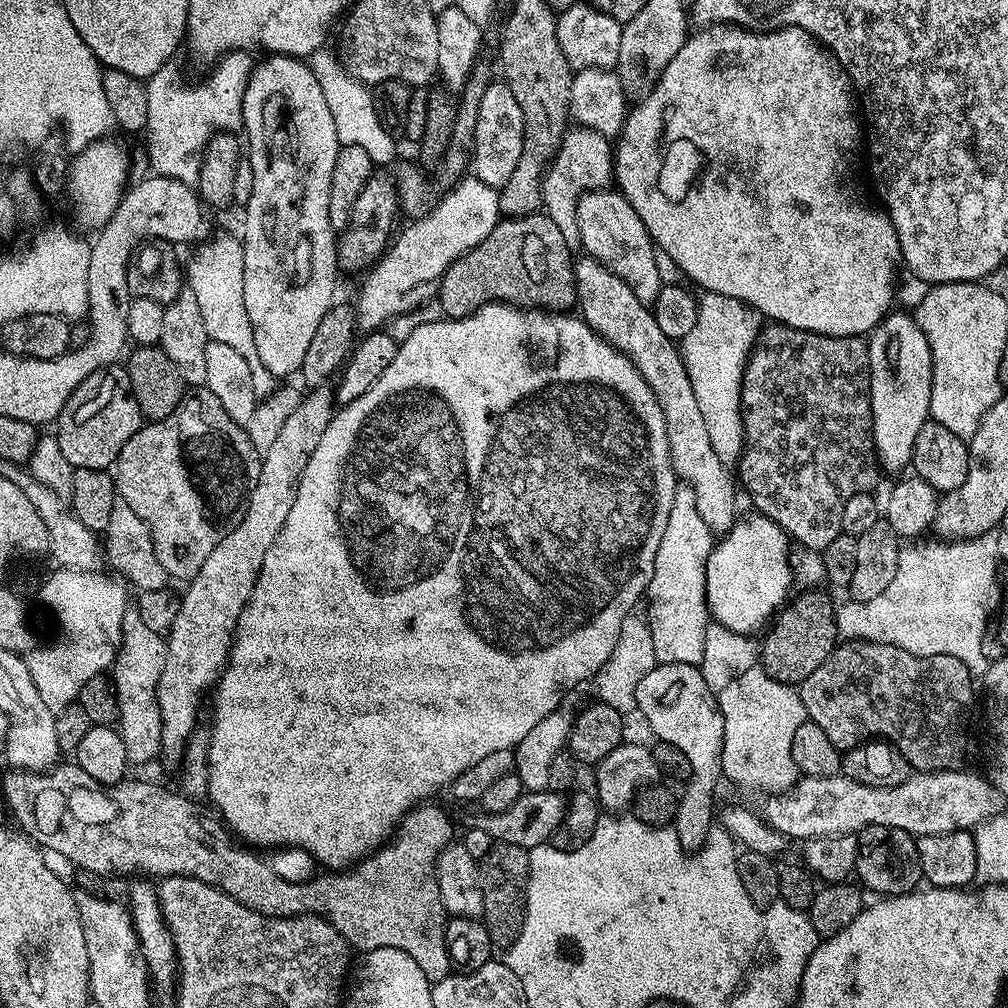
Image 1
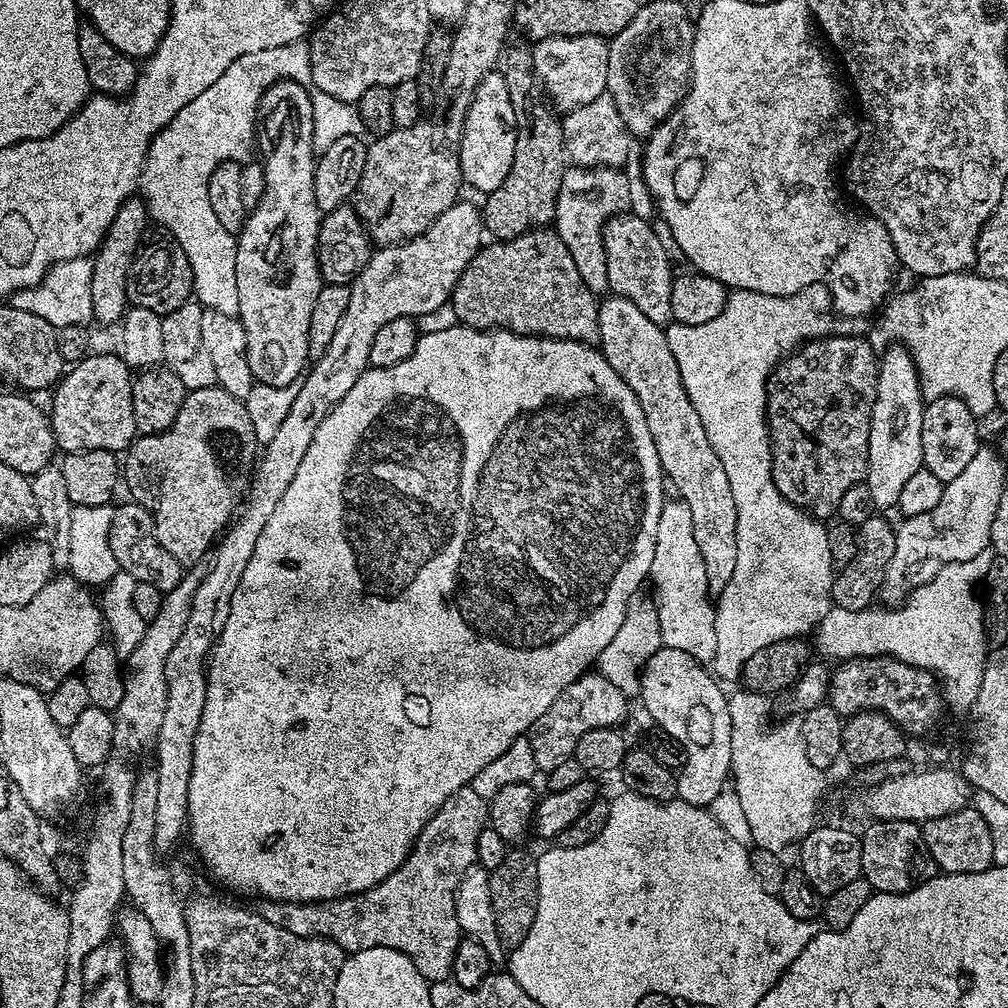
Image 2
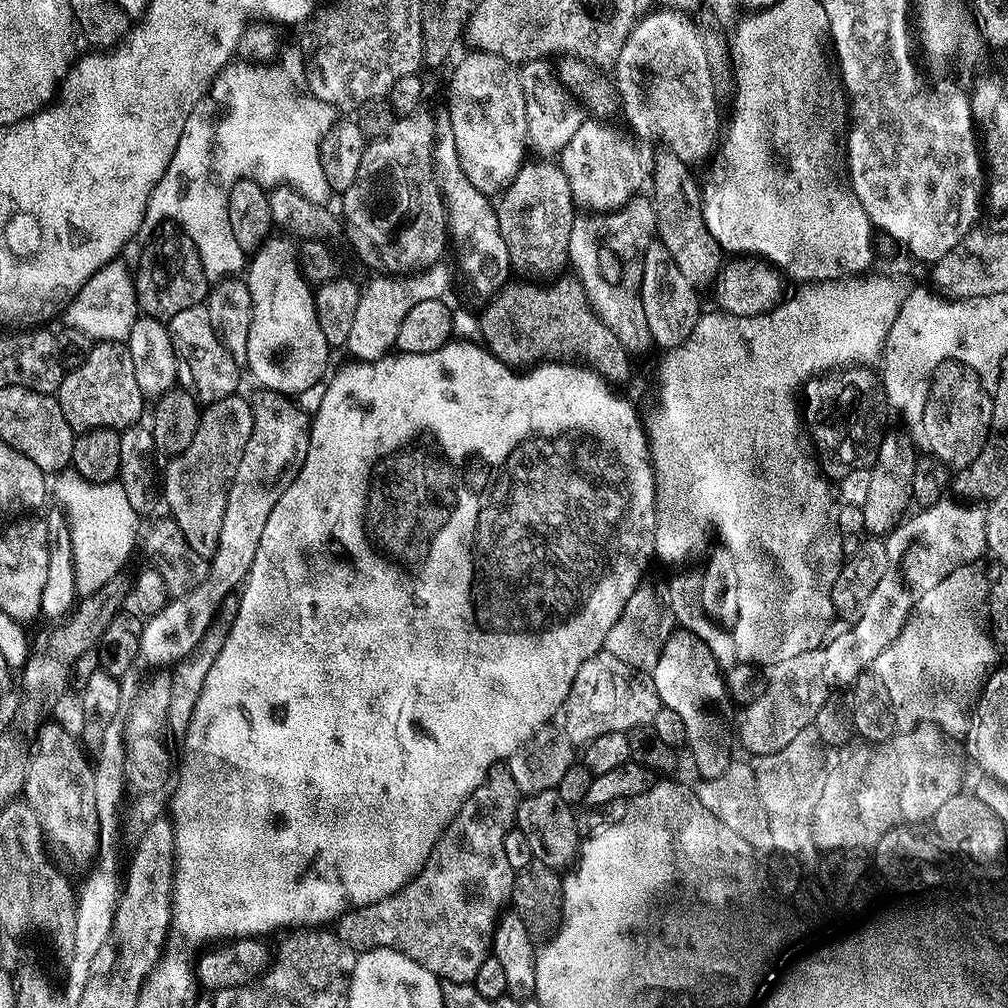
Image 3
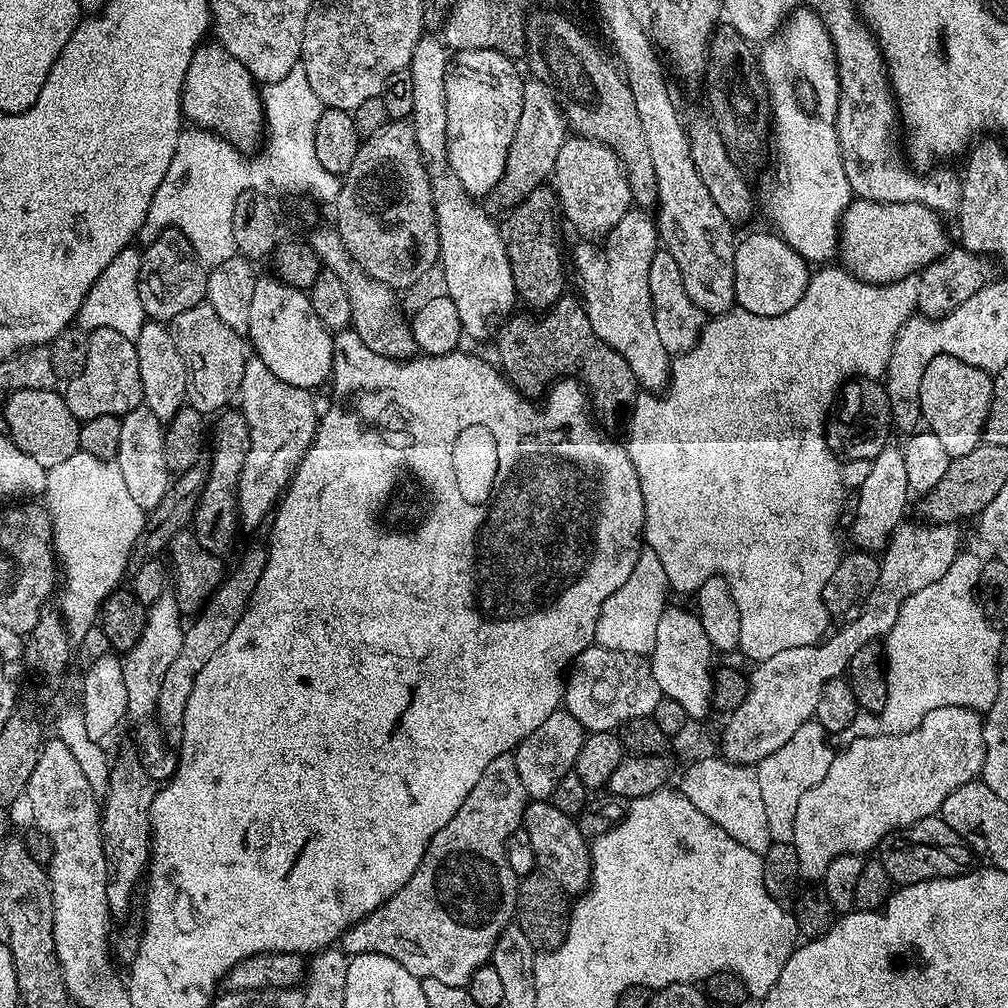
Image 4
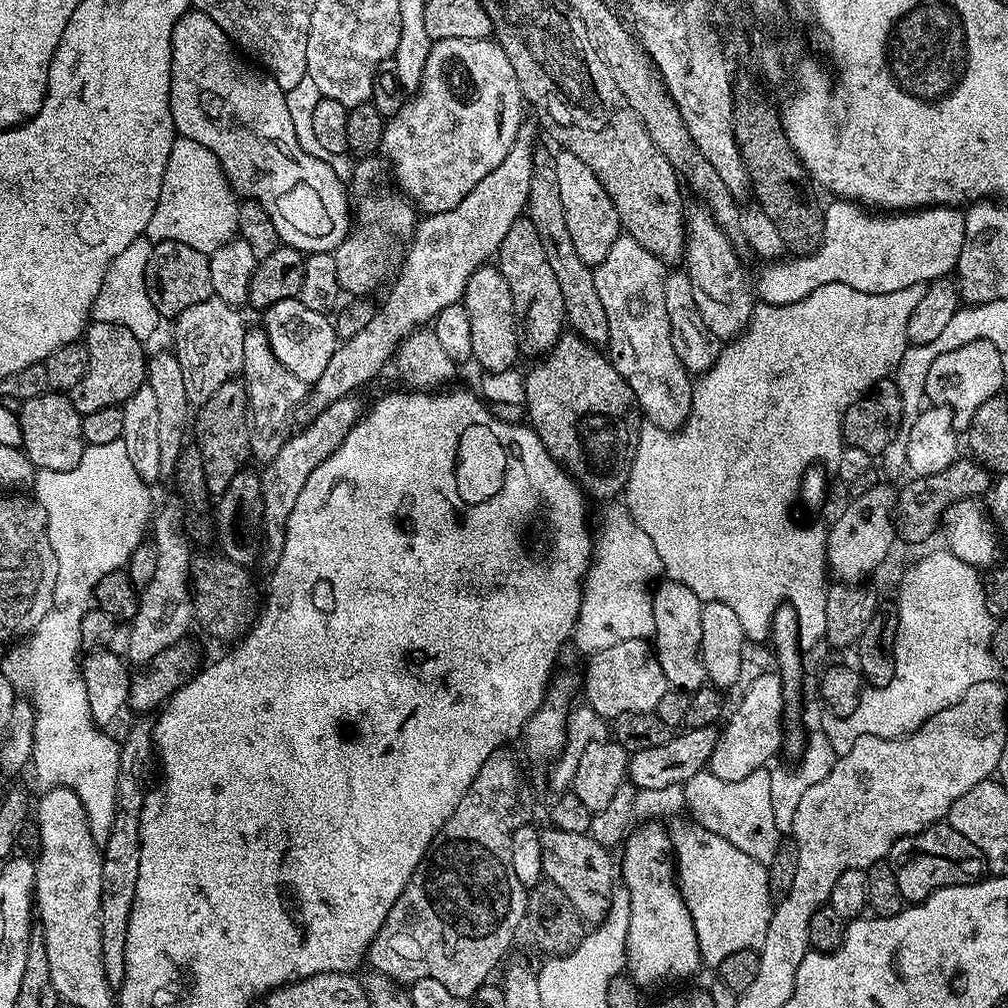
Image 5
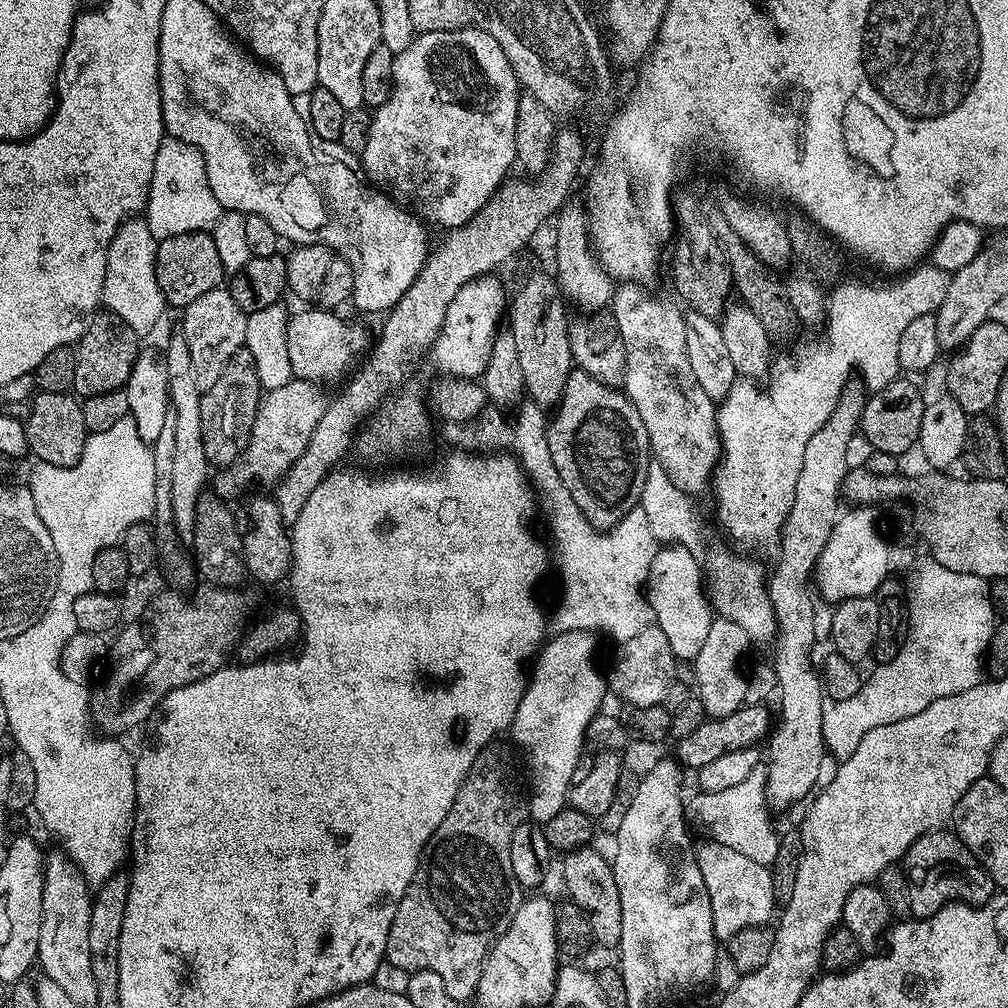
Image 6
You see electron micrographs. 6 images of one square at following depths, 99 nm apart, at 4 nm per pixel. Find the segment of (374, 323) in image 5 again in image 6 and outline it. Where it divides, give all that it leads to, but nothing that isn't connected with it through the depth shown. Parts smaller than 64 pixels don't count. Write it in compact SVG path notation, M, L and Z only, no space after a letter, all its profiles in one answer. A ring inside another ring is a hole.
M293 378L286 382L286 386L271 389L261 399L248 445L240 459L230 468L230 473L238 483L252 484L257 480L260 484L272 486L284 477L302 450L306 450L310 434L314 434L314 426L318 426L322 414L328 408L329 397L324 396L320 388L323 387L311 380Z

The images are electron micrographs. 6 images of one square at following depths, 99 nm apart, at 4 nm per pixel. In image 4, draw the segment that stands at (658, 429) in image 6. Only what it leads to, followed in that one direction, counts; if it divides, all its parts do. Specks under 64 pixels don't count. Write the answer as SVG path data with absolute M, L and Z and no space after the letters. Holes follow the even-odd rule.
M629 210L609 230L601 244L580 242L576 248L576 272L580 275L580 288L584 291L582 303L590 318L594 334L598 334L598 338L602 338L606 346L610 346L622 358L626 358L641 389L664 390L668 386L673 357L669 356L666 346L662 346L662 341L658 338L658 329L654 326L654 310L650 298L650 262L654 262L654 254L658 251L658 224L648 215L649 213L644 210Z

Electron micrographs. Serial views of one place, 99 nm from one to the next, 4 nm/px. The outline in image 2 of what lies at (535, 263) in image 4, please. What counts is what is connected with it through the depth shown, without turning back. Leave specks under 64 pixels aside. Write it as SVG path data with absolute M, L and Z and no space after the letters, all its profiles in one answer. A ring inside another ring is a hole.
M527 63L516 64L513 68L503 69L502 75L510 90L510 106L514 106L516 141L510 174L502 178L498 190L483 197L484 227L493 241L513 240L533 228L551 225L556 219L558 190L566 171L561 117L546 99L531 67Z

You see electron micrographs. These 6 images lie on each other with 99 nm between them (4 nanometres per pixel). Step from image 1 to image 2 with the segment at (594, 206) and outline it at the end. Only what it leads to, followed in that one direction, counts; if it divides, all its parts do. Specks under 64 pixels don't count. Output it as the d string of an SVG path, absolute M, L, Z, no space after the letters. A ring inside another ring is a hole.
M621 214L604 229L608 287L613 293L632 300L650 322L661 326L672 320L670 290L674 279L672 260L660 241L660 236L640 216Z

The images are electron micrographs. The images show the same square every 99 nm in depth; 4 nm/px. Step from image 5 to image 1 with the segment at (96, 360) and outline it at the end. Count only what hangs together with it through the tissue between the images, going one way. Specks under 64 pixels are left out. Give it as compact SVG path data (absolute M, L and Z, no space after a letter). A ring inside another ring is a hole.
M115 363L94 370L94 374L79 384L74 394L70 394L66 406L62 406L54 421L54 435L73 468L108 470L115 465L122 446L134 438L141 426L140 407L132 393L128 369Z

